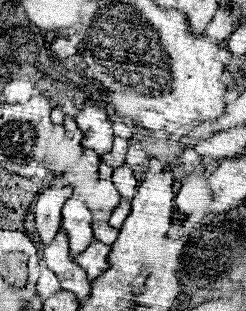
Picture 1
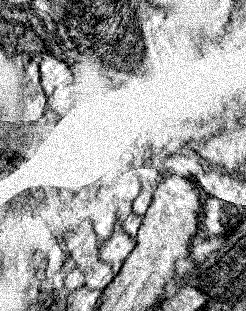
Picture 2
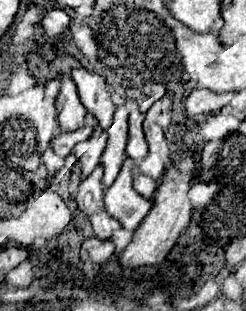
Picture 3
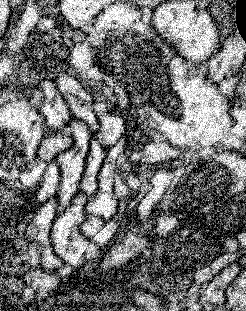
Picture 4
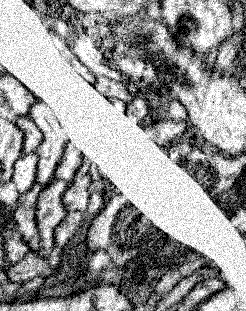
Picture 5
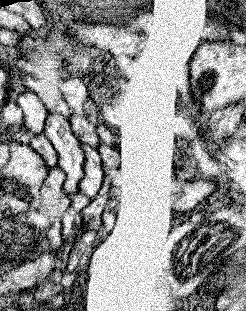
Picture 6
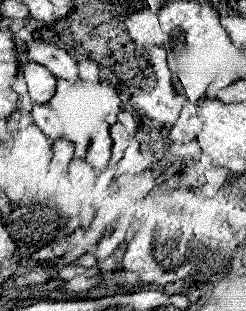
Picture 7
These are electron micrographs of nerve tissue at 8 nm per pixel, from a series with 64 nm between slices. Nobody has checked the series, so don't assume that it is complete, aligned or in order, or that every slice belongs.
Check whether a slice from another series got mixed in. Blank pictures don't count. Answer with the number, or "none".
none

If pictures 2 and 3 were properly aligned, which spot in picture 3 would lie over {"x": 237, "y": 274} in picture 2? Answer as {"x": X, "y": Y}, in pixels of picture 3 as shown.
{"x": 242, "y": 208}

